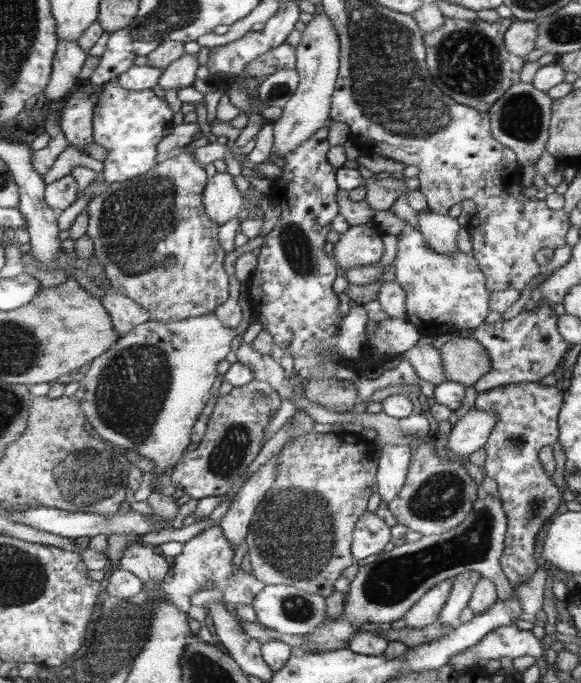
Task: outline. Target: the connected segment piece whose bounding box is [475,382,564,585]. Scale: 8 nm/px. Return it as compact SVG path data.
M521 383L520 385L499 386L497 389L485 390L478 392L475 407L478 410L487 410L495 412L496 420L494 428L492 428L487 443L483 446L486 451L486 460L483 466L485 474L494 478L497 482L500 498L504 504L505 514L508 517L508 534L505 538L505 552L501 558L502 571L505 572L506 579L510 580L512 585L520 585L532 579L538 568L536 562L536 534L538 530L550 520L554 518L562 496L560 490L550 482L550 477L546 475L542 464L538 459L538 452L544 446L554 444L558 438L558 412L561 412L560 406L564 404L564 394L556 385L542 385L536 383Z

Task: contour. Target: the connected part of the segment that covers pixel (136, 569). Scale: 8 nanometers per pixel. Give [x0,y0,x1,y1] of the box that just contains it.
[118,544,170,584]

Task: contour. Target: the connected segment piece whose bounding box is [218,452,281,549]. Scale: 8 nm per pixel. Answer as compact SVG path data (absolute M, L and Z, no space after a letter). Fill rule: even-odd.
M277 452L270 460L264 462L256 472L251 473L239 492L231 499L225 517L218 523L226 541L230 542L232 546L236 545L234 549L246 539L258 505L264 500L266 493L272 488L277 478L277 466L281 464L280 453Z

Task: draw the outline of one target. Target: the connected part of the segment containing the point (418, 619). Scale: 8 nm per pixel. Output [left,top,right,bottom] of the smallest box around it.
[403,578,454,629]

